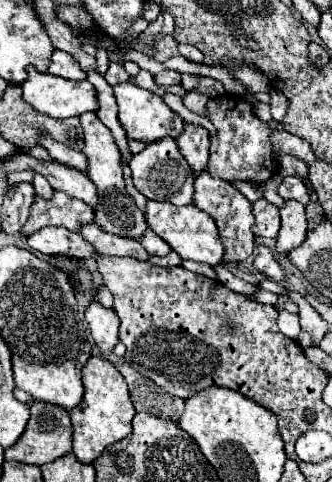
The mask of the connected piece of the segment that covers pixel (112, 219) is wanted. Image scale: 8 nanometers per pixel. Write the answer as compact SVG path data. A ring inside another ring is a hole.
M82 114L80 116L82 128L84 128L84 156L88 158L88 168L86 174L94 182L96 192L98 192L98 206L96 206L96 216L94 222L100 226L100 230L124 238L134 238L138 240L148 224L144 218L144 212L138 210L134 198L126 194L124 178L122 178L122 166L120 166L120 150L114 142L114 136L110 130L96 118L96 114Z

